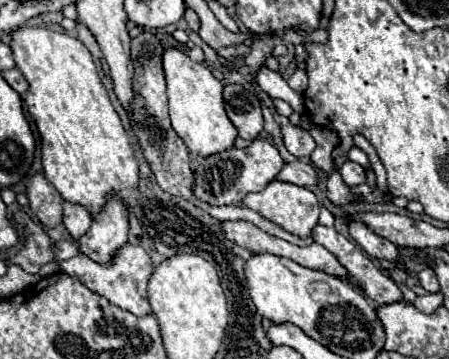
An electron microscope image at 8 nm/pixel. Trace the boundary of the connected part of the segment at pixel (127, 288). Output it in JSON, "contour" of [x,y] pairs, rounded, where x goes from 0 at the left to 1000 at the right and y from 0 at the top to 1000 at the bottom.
{"contour":[[[276,682],[272,694],[263,694],[263,705],[254,710],[249,721],[249,738],[245,744],[232,744],[205,721],[196,721],[192,710],[169,710],[165,721],[151,721],[134,738],[134,749],[160,772],[174,772],[200,811],[214,811],[218,822],[236,827],[249,850],[263,850],[267,861],[276,866],[290,866],[307,883],[321,883],[321,877],[334,877],[339,872],[339,855],[334,855],[334,838],[330,838],[330,816],[325,816],[325,794],[330,794],[330,777],[343,755],[343,738],[330,716],[330,705],[307,688],[307,682]]]}

